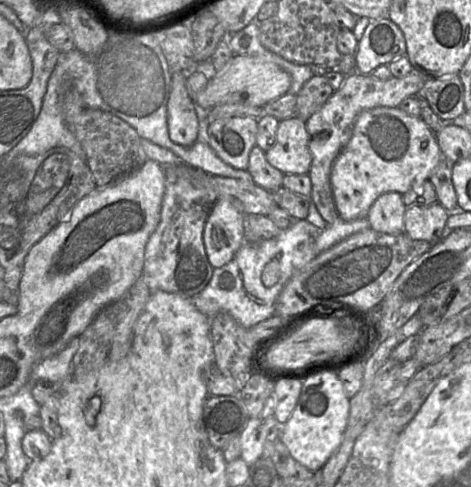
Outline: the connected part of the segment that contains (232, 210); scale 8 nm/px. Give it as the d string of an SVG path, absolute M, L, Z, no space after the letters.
M227 199L215 202L203 231L205 250L213 268L230 262L245 242L245 217Z

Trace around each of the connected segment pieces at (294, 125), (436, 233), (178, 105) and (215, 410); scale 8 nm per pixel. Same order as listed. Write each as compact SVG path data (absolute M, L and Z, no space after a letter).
M297 115L279 121L275 144L265 157L283 174L308 174L312 155L306 122Z
M438 202L427 207L409 206L404 214L404 232L413 240L437 243L447 232L449 215Z
M188 71L172 73L167 105L169 137L181 146L191 146L197 141L204 118L189 93L187 78Z
M209 396L203 407L203 421L210 443L222 450L244 429L248 416L235 396Z

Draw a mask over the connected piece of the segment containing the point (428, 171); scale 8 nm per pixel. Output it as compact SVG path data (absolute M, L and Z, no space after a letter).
M376 107L361 112L355 120L350 141L335 159L330 173L338 217L344 221L367 218L370 207L380 195L388 192L406 193L414 185L428 180L442 159L435 133L421 117L410 116L398 107Z

